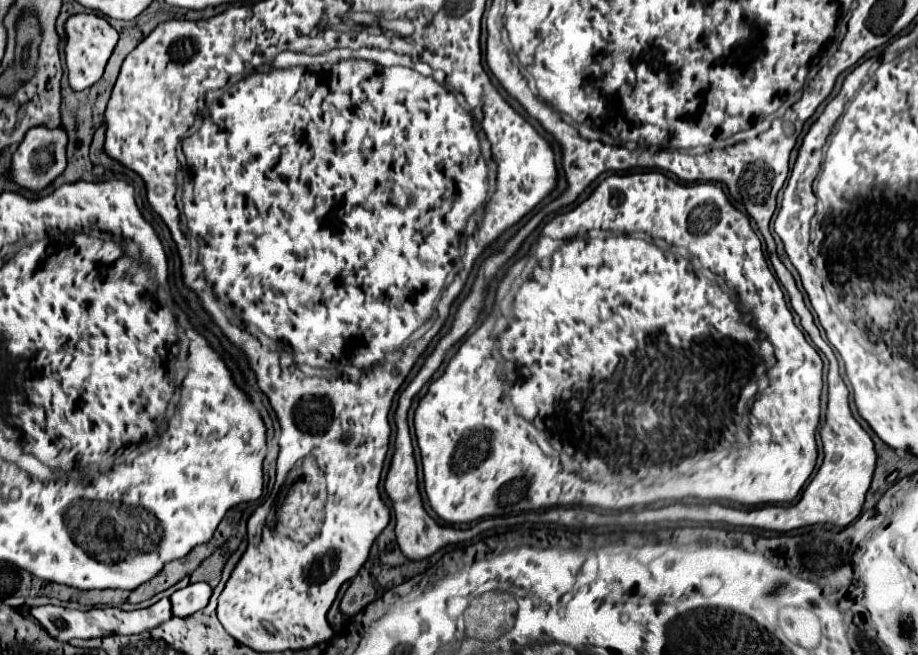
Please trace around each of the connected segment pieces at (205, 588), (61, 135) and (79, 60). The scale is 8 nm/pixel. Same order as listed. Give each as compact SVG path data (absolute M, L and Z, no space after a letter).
M191 583L181 591L175 591L171 595L171 605L173 605L173 615L175 617L189 617L201 609L207 607L211 597L211 587L207 583Z
M33 127L29 133L25 133L25 139L19 145L19 151L15 151L13 157L13 169L11 175L17 185L39 191L47 187L57 175L63 173L67 159L65 159L65 145L67 145L67 135L63 127L47 129L47 127Z
M77 13L71 15L65 23L65 33L67 33L67 45L65 45L65 61L69 69L69 85L75 91L83 91L91 87L99 77L103 75L103 69L107 65L107 59L113 53L113 47L117 45L117 31L99 15L93 13Z

